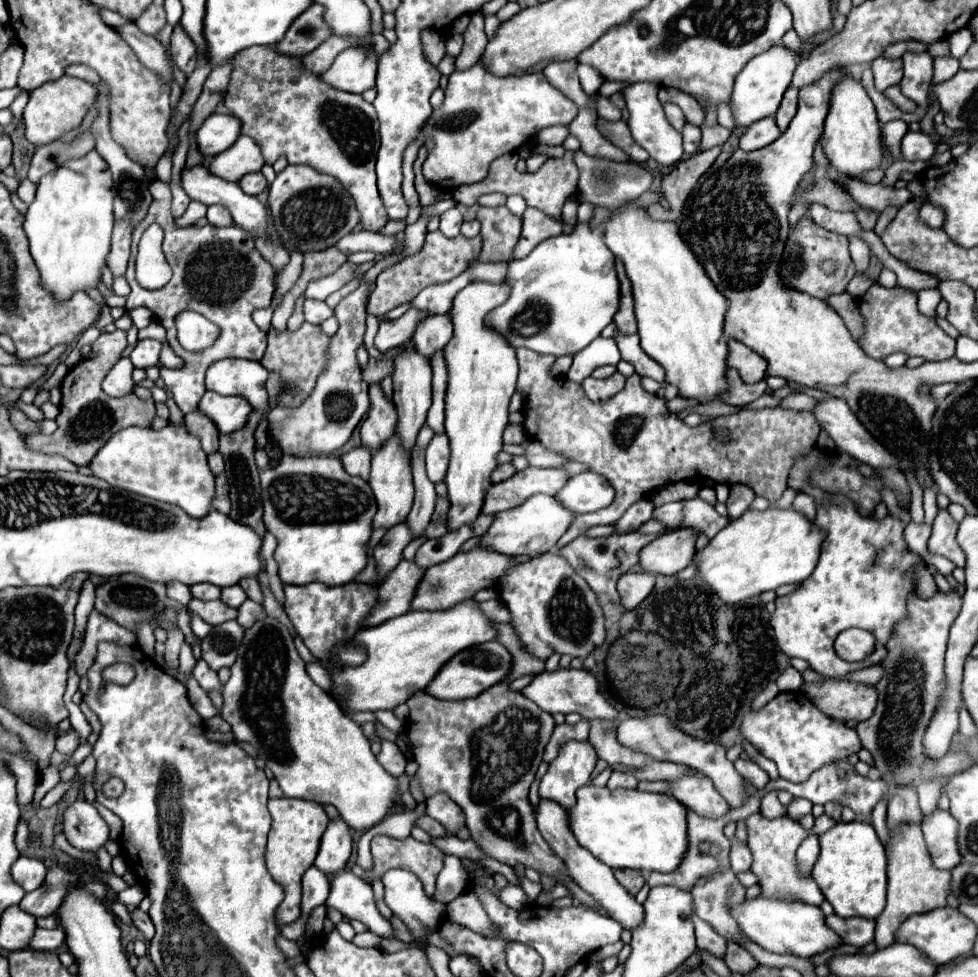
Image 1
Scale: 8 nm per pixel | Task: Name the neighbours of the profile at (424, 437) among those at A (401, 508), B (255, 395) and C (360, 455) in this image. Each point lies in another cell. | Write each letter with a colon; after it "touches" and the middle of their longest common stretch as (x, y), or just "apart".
A: touches (412, 484)
B: apart
C: apart

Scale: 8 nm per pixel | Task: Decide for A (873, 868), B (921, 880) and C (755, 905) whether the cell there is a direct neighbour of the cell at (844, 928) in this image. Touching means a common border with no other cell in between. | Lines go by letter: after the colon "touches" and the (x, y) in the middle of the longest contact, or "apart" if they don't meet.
A: touches (853, 916)
B: touches (874, 929)
C: touches (837, 934)

